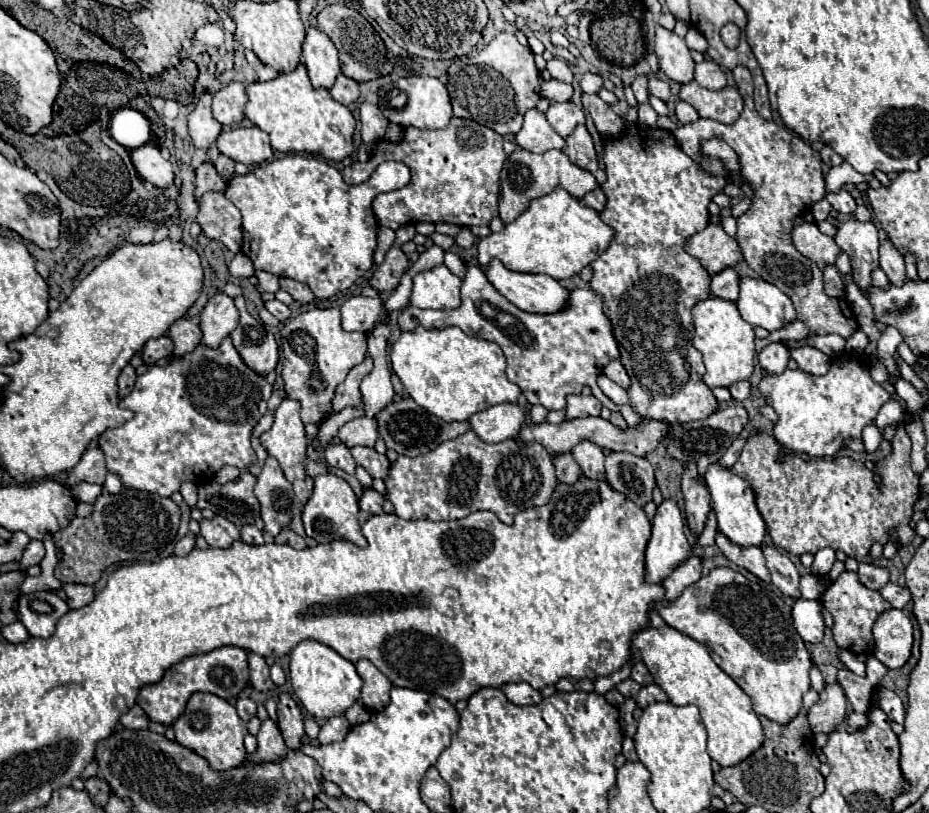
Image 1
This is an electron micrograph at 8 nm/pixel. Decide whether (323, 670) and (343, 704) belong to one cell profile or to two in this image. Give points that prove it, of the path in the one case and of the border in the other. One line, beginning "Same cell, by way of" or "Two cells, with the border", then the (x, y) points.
Same cell, by way of (331, 671)

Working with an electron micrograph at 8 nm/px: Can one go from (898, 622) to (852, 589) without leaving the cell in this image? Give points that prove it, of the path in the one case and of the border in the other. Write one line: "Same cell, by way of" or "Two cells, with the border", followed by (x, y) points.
Two cells, with the border (873, 654), (875, 649), (875, 639), (873, 636), (874, 623), (876, 623), (878, 617), (884, 611), (893, 610), (893, 608)

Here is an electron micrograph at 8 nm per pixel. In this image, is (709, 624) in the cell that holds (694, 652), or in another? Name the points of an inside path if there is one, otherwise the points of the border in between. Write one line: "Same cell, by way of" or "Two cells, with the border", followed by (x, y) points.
Two cells, with the border (665, 624), (674, 627), (674, 629), (688, 637), (692, 637), (698, 643), (706, 645), (711, 656), (716, 659), (718, 667), (738, 685)

